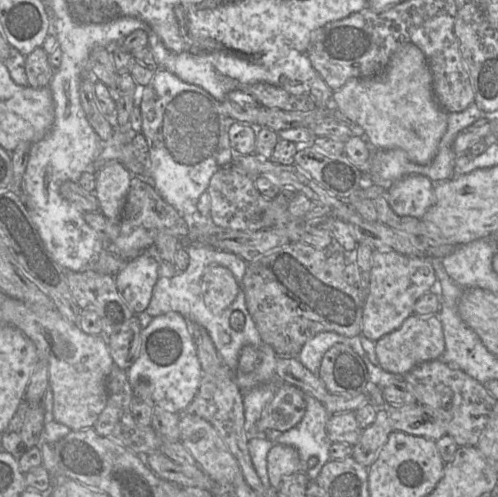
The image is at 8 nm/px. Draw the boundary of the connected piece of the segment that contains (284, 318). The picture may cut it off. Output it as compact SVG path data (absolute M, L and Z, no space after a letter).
M290 242L247 264L243 278L247 308L263 342L272 346L278 356L297 357L303 345L320 332L333 331L348 337L362 334L365 301L359 268L350 262L341 276L332 276L327 271L327 259L325 249Z

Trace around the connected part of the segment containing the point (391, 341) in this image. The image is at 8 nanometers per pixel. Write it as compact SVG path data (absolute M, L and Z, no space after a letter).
M411 314L400 328L375 341L375 352L381 368L398 375L405 375L422 362L440 359L444 350L444 333L438 314L429 316Z

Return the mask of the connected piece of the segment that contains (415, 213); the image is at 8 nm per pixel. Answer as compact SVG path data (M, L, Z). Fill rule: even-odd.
M407 175L391 185L387 192L387 201L399 216L423 218L434 203L434 185L426 176Z

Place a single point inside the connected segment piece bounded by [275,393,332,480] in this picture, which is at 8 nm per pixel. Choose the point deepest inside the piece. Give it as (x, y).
(309, 435)

